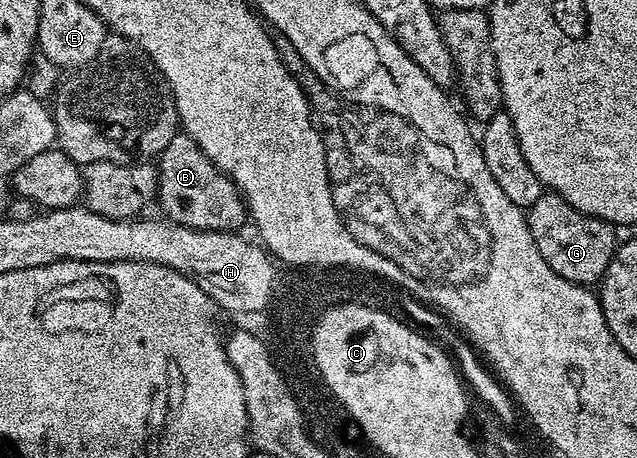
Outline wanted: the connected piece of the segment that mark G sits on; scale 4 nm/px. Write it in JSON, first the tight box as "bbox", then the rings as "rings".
{"bbox":[527,192,619,286],"rings":[[[542,192],[539,200],[528,206],[527,217],[531,240],[535,240],[535,248],[539,248],[539,256],[547,260],[551,272],[580,286],[600,283],[619,245],[614,223],[579,212],[563,196],[552,192]]]}

